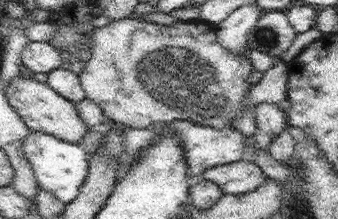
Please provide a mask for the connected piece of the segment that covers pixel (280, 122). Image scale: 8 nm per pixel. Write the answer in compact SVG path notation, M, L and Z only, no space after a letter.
M261 102L255 106L257 131L249 139L255 149L268 150L277 134L288 124L287 114L277 103Z

